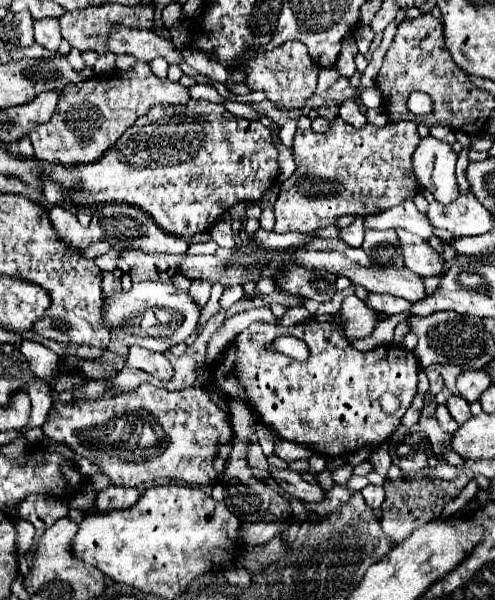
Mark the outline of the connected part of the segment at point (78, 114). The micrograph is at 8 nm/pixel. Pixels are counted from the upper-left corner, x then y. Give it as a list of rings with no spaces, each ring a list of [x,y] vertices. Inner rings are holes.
[[[135,62],[129,72],[113,74],[111,78],[91,78],[81,86],[69,86],[65,94],[59,96],[57,112],[45,126],[37,126],[29,140],[35,148],[35,158],[51,164],[61,164],[65,168],[93,164],[103,158],[103,154],[115,146],[123,132],[135,124],[137,118],[145,116],[157,104],[187,104],[191,100],[189,90],[179,82],[169,82],[155,78],[145,62]]]

